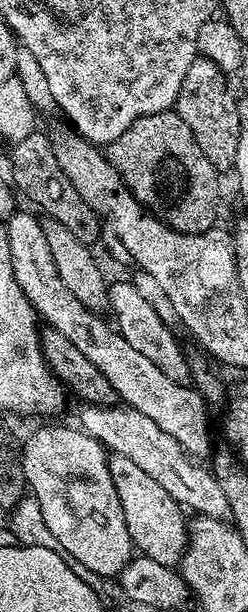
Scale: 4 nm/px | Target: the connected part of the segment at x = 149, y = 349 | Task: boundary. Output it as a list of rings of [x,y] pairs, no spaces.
[[[131,281],[109,284],[109,310],[114,311],[113,322],[116,324],[117,331],[124,337],[124,341],[128,341],[132,349],[144,353],[144,357],[148,357],[148,361],[152,361],[152,365],[156,365],[160,373],[172,377],[172,381],[189,384],[192,376],[188,359],[185,359],[181,349],[178,348],[178,343],[170,332],[171,326],[160,321],[154,306],[151,299],[145,299],[143,294],[139,294],[139,290]]]

